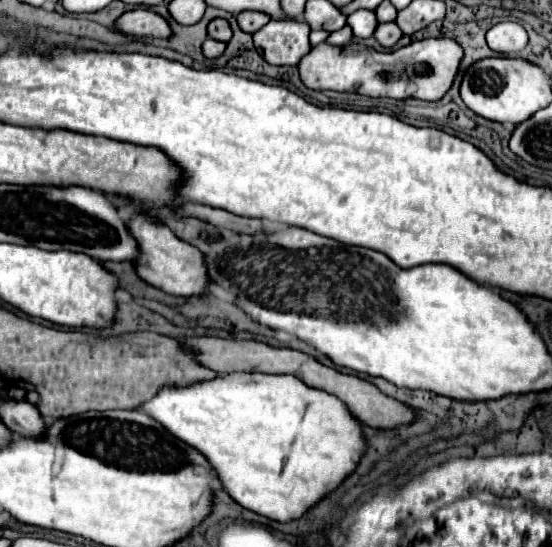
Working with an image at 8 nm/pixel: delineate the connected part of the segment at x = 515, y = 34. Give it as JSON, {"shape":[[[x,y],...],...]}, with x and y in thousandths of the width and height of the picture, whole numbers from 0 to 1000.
{"shape":[[[904,40],[882,59],[882,80],[889,91],[908,99],[929,99],[955,84],[958,69],[944,44],[937,40]]]}

